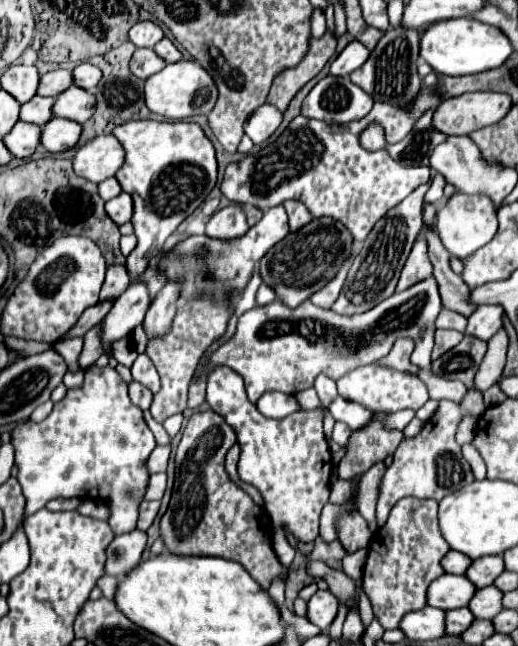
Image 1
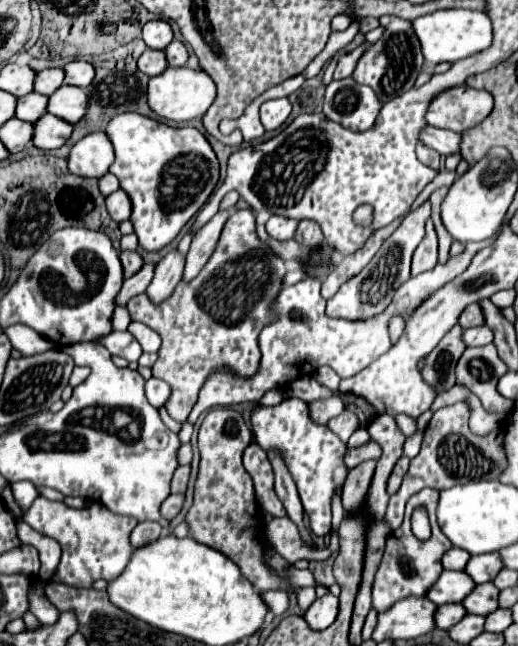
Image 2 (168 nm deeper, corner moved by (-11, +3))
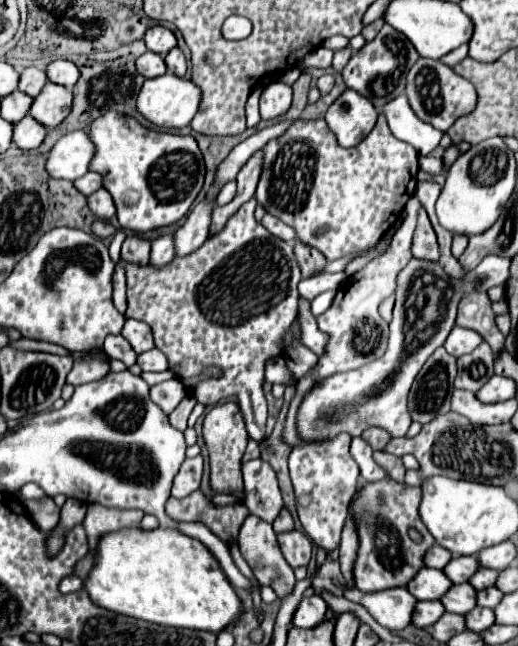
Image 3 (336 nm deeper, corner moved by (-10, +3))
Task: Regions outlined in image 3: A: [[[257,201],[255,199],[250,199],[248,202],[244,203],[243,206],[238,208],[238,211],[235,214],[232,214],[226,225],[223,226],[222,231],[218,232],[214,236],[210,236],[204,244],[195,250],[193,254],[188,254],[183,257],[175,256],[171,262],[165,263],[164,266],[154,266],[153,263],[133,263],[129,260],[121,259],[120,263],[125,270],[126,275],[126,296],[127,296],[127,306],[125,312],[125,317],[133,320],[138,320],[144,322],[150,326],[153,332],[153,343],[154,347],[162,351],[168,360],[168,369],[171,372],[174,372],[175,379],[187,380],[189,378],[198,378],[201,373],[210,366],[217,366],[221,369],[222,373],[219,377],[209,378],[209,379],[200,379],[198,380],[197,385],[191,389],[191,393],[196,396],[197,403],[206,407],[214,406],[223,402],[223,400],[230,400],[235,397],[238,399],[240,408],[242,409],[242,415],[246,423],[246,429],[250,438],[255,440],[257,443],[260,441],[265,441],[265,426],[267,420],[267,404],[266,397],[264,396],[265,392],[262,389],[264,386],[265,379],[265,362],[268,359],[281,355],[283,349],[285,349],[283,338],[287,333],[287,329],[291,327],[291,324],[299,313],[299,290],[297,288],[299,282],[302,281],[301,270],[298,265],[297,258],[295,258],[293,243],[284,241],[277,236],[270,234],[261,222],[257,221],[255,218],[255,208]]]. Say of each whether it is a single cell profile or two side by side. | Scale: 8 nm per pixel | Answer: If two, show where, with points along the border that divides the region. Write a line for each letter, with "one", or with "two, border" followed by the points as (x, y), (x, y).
A: one

